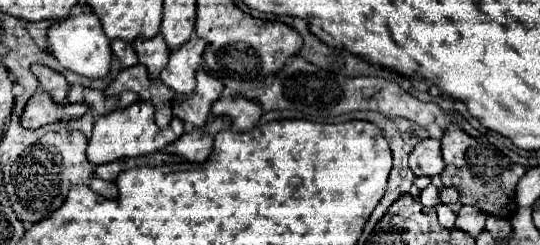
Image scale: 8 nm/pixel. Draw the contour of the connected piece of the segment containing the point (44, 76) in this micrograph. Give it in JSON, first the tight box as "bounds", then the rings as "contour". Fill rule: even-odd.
{"bounds":[32,65,68,103],"contour":[[[32,65],[32,73],[38,77],[40,87],[44,91],[48,91],[56,103],[66,103],[68,83],[60,73],[56,73],[54,69],[50,69],[46,65]]]}

